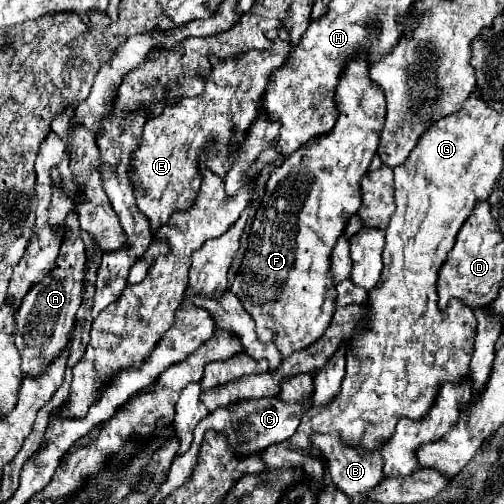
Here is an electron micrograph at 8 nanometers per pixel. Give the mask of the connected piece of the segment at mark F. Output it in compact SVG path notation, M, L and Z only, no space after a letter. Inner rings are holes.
M356 55L346 61L342 69L338 87L336 87L336 111L338 119L330 133L322 137L310 139L304 147L294 151L290 157L278 165L266 183L266 193L256 211L248 247L242 259L242 267L236 273L236 281L230 291L238 295L242 305L256 305L250 309L250 315L256 323L256 335L260 341L276 343L282 359L288 359L294 351L300 351L312 345L320 335L324 335L332 315L336 311L336 291L332 283L332 275L328 275L328 255L342 235L348 219L360 209L360 179L366 175L368 165L378 149L380 131L384 127L386 117L386 101L384 93L368 75L368 59L366 55Z

